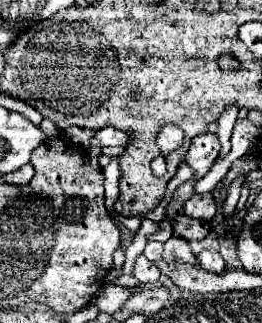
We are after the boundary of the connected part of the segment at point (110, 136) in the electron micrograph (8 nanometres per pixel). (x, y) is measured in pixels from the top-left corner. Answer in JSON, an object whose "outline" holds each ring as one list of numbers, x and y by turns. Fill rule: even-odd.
{"outline":[[104,127,104,129,98,129,94,139,100,143,100,145,120,145,124,147,126,141,128,141,128,135,124,131,118,131,114,127]]}

